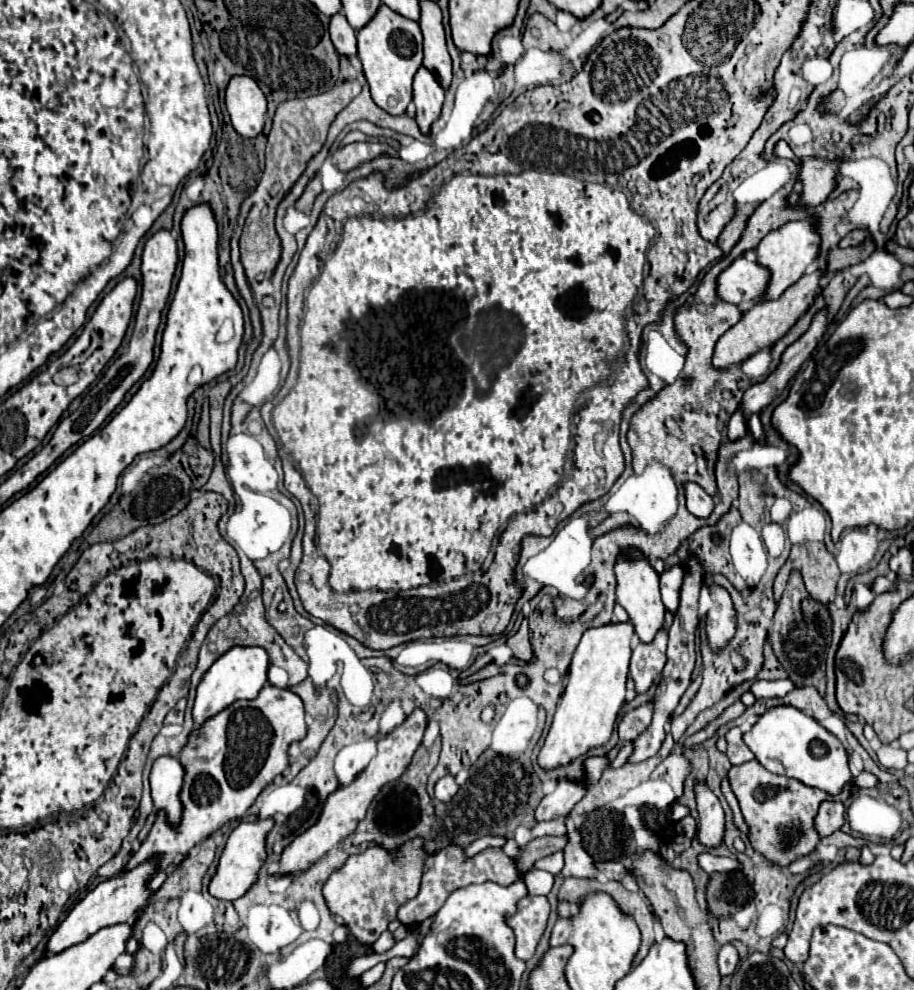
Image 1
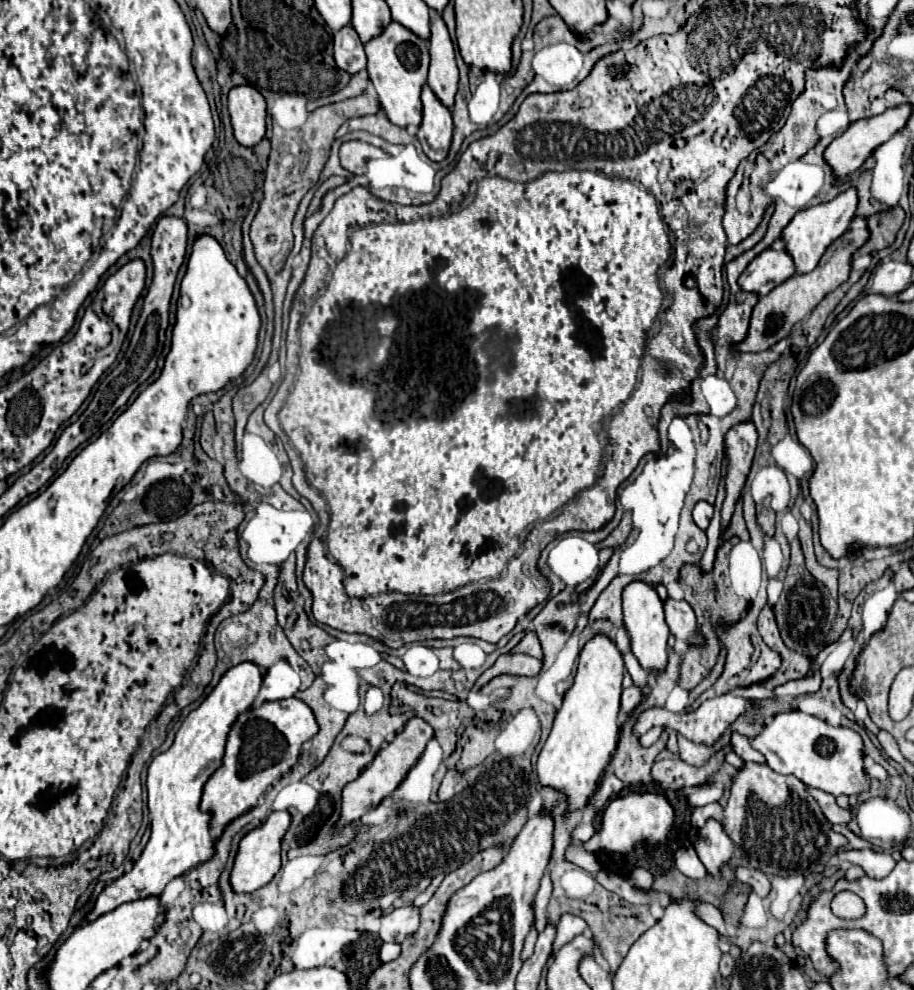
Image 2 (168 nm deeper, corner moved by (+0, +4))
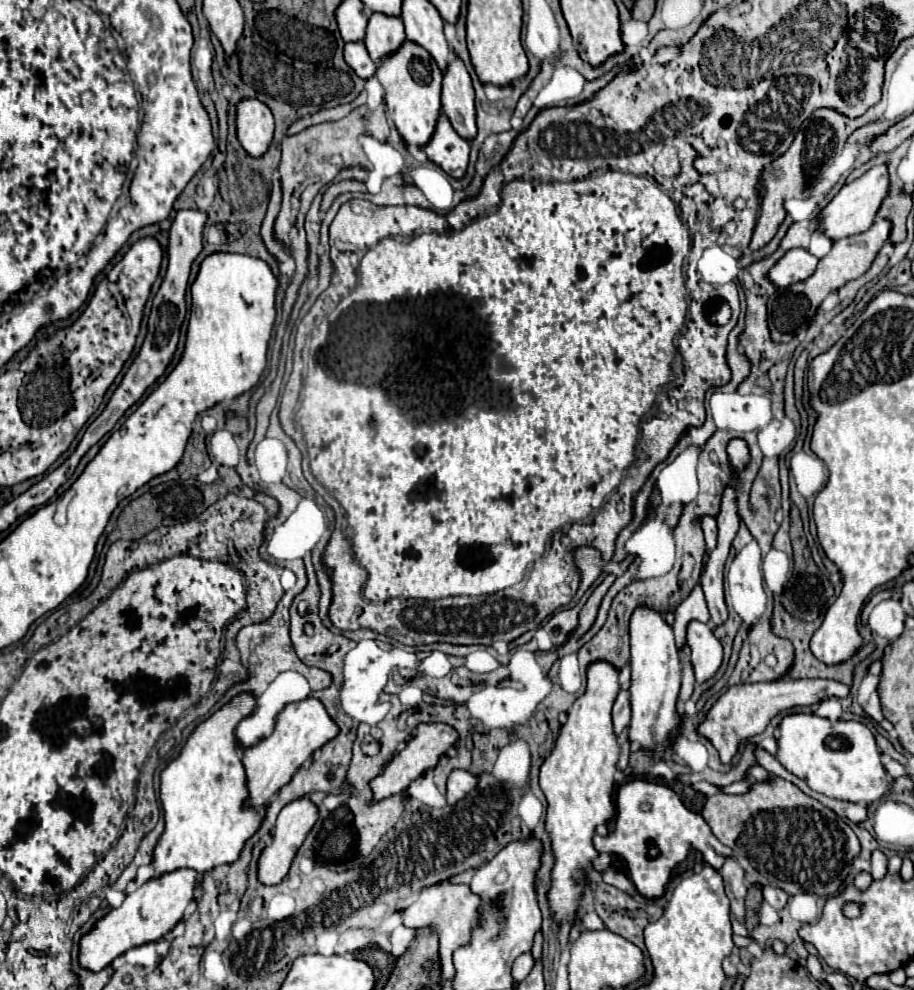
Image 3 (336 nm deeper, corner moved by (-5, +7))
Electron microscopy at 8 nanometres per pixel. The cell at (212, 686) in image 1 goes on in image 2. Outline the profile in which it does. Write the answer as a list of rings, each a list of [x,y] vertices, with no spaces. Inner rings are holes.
[[[239,664],[227,670],[227,674],[205,698],[205,702],[197,710],[189,712],[189,716],[183,720],[173,746],[153,758],[147,772],[151,838],[143,848],[139,860],[133,864],[133,870],[105,886],[85,922],[99,918],[99,914],[103,912],[115,910],[119,904],[139,900],[143,896],[161,894],[173,878],[213,858],[217,840],[211,836],[211,814],[199,808],[203,786],[223,764],[229,730],[237,716],[253,704],[259,688],[261,672],[259,668],[255,668],[255,664]]]

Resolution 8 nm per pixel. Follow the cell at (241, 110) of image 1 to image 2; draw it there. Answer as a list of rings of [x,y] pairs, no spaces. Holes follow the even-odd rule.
[[[239,86],[229,92],[229,114],[235,140],[253,148],[265,138],[265,98],[251,86]]]

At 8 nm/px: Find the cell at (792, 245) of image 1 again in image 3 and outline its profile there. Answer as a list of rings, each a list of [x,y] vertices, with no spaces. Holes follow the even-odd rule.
[[[886,165],[872,167],[862,177],[858,177],[856,181],[846,183],[838,191],[838,195],[818,213],[818,217],[814,219],[814,225],[818,227],[818,231],[822,231],[832,241],[862,233],[872,225],[874,215],[876,215],[876,211],[878,211],[878,207],[880,207],[880,203],[882,203],[882,199],[886,195],[888,195],[888,171],[886,171]]]

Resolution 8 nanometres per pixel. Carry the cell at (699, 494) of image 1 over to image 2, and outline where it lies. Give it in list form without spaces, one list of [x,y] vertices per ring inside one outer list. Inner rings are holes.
[[[701,500],[699,504],[695,504],[695,508],[693,508],[693,522],[695,522],[701,530],[707,530],[711,518],[713,518],[713,506],[711,506],[711,504],[707,504],[707,502],[703,502],[703,500]]]

